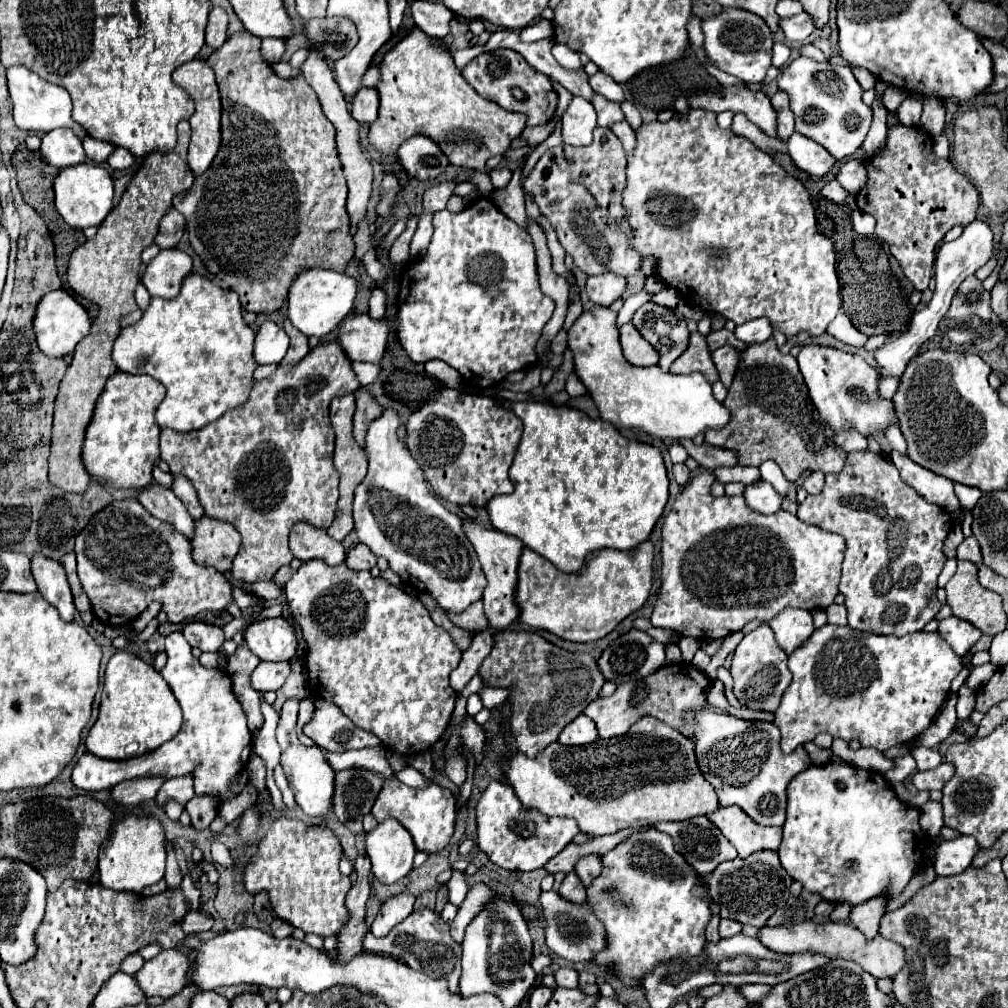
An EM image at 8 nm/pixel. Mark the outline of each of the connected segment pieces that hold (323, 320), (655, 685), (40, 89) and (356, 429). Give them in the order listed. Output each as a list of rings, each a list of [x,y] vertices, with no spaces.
[[[307,269],[297,275],[297,279],[289,287],[287,297],[287,315],[289,321],[307,337],[325,337],[339,327],[339,323],[353,313],[353,301],[357,293],[357,281],[347,277],[345,273],[329,271],[329,269]]]
[[[669,663],[655,671],[653,675],[639,679],[637,683],[625,683],[619,685],[617,691],[611,697],[599,697],[593,703],[585,707],[585,715],[591,717],[597,725],[599,737],[609,739],[617,735],[625,735],[629,727],[641,719],[641,717],[655,717],[675,729],[683,727],[683,713],[691,709],[703,709],[707,705],[707,689],[709,689],[709,679],[695,669],[691,663]]]
[[[23,65],[9,67],[7,81],[9,81],[11,99],[13,99],[13,117],[17,127],[27,131],[39,131],[39,133],[49,133],[57,127],[73,127],[81,139],[85,137],[85,131],[71,119],[71,97],[63,87],[43,81],[39,75],[25,69]]]
[[[357,391],[357,411],[355,411],[355,421],[353,421],[353,435],[357,439],[357,443],[365,449],[365,431],[369,427],[369,423],[373,419],[377,419],[377,415],[381,415],[381,407],[379,403],[367,393],[367,391]]]

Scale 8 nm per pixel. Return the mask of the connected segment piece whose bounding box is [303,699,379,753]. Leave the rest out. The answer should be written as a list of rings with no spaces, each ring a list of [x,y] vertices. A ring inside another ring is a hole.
[[[315,699],[315,711],[311,721],[303,727],[303,733],[315,741],[325,751],[345,751],[345,749],[365,749],[379,745],[379,739],[361,731],[335,707],[335,703],[325,703],[325,699]]]

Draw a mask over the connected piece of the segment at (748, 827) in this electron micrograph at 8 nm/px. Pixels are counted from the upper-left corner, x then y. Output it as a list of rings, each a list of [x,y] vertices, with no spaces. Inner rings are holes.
[[[731,805],[717,809],[707,815],[707,819],[721,829],[721,833],[737,849],[739,857],[749,857],[761,849],[777,849],[781,843],[781,827],[765,827],[749,819],[741,807]]]

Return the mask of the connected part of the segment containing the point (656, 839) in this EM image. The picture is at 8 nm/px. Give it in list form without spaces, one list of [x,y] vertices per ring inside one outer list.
[[[657,829],[631,835],[601,859],[603,873],[587,891],[587,903],[607,931],[607,949],[595,957],[599,967],[611,969],[625,985],[639,987],[637,979],[651,973],[655,965],[701,955],[707,941],[705,925],[711,919],[707,891],[675,851],[669,835]]]

